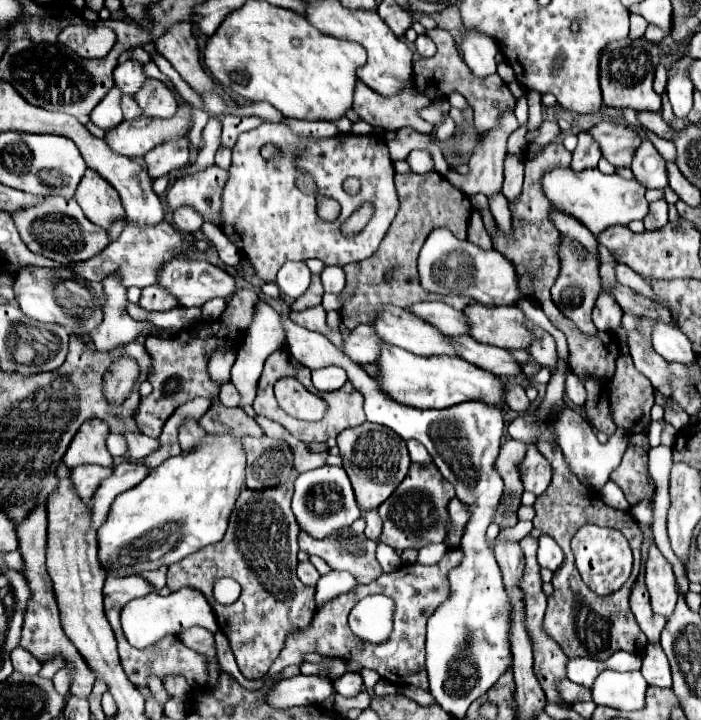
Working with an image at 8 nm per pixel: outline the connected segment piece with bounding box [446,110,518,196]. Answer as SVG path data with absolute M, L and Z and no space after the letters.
M504 110L498 118L498 126L484 132L484 138L480 140L480 150L476 150L476 154L470 156L470 160L468 160L470 172L466 176L462 176L462 174L450 169L450 172L446 174L446 179L450 180L458 190L464 190L464 194L468 194L468 196L472 196L474 192L482 192L482 194L490 196L490 194L502 190L502 182L504 182L502 162L504 162L504 156L506 156L506 140L508 140L508 134L512 134L516 128L518 128L518 122L514 118L514 112Z

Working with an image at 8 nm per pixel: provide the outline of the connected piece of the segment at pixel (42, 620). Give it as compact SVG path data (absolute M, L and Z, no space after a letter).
M46 506L32 510L32 514L28 514L28 518L24 518L24 522L18 526L20 552L22 552L22 558L26 562L24 576L30 584L30 590L32 590L32 600L28 604L22 634L20 634L20 646L26 648L28 652L32 652L40 662L50 660L56 654L62 654L68 660L68 668L74 672L70 692L74 696L88 698L92 692L94 674L92 674L92 670L88 670L88 664L84 662L84 658L80 658L80 652L76 650L76 646L72 646L72 642L68 640L68 636L64 634L64 630L60 626L60 612L56 606L56 598L52 594L52 580L48 578L48 572L46 572L46 526L48 526Z

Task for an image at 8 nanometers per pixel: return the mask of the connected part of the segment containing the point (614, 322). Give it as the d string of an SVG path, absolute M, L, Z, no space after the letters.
M602 292L596 300L596 306L594 306L594 312L592 312L592 320L596 324L598 330L616 330L620 328L620 320L622 320L622 308L618 306L618 302Z

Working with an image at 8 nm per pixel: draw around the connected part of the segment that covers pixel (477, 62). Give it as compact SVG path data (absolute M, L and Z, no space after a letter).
M464 30L462 34L462 58L466 62L466 66L472 70L472 74L484 78L496 72L496 56L498 52L498 44L478 32L478 30Z

